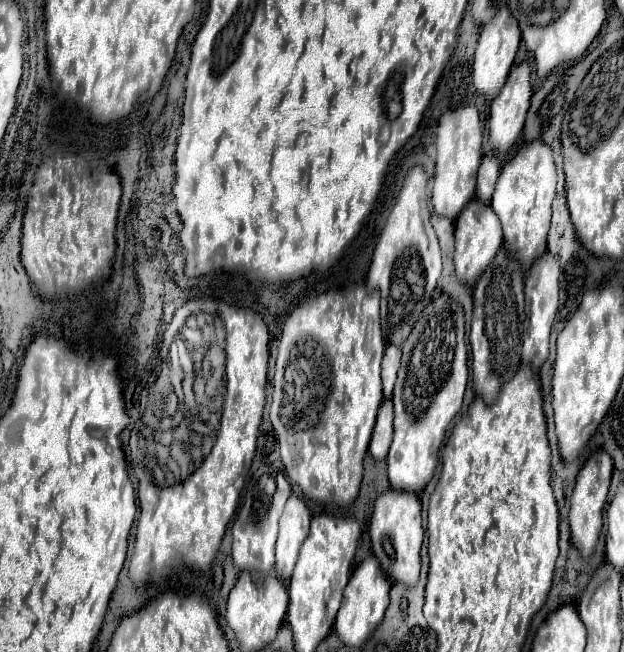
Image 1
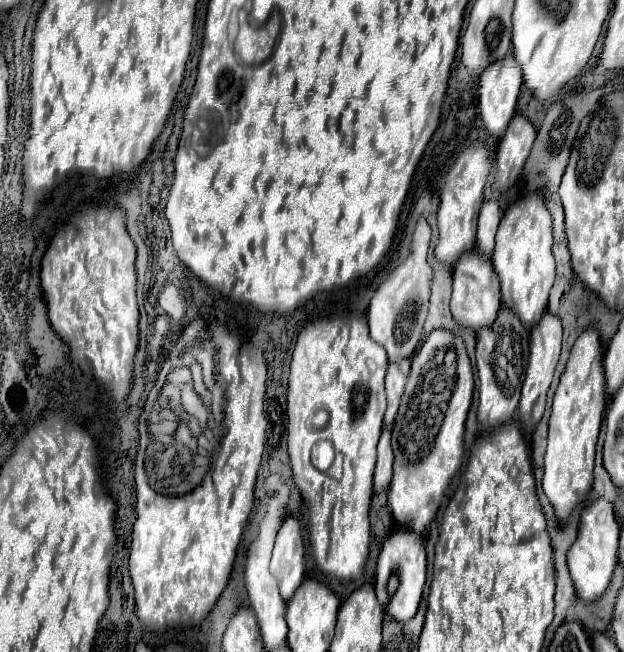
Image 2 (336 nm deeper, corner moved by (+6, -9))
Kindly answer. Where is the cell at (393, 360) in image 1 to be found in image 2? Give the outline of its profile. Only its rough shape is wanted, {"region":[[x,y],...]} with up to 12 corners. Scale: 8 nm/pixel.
{"region":[[410,360],[388,364],[384,424],[390,428],[410,372]]}

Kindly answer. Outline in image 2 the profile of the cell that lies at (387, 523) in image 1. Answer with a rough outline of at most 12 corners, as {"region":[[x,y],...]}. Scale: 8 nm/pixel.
{"region":[[392,532],[376,594],[398,622],[416,616],[426,582],[422,536]]}

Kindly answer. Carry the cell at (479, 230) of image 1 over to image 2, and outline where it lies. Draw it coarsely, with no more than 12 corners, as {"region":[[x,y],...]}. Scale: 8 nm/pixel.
{"region":[[470,250],[454,264],[452,316],[492,326],[500,284],[490,260]]}

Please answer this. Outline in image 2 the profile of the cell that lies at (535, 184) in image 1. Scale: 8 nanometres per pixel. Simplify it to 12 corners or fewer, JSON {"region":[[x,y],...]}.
{"region":[[540,190],[506,208],[492,264],[502,304],[532,328],[554,282]]}

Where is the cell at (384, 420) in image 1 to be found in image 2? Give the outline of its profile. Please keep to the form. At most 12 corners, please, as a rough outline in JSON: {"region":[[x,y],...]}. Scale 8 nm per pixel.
{"region":[[382,428],[374,490],[388,488],[392,480],[390,428]]}

